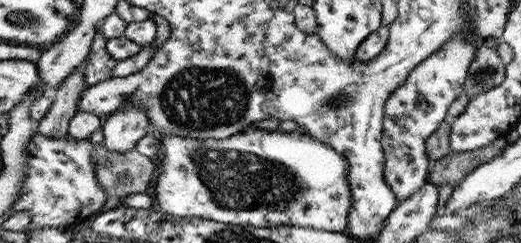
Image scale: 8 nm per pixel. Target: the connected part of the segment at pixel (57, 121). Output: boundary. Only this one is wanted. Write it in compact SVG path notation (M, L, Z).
M82 65L54 91L53 104L46 116L38 122L38 133L47 137L63 137L69 132L71 118L77 114L82 91L87 87Z

